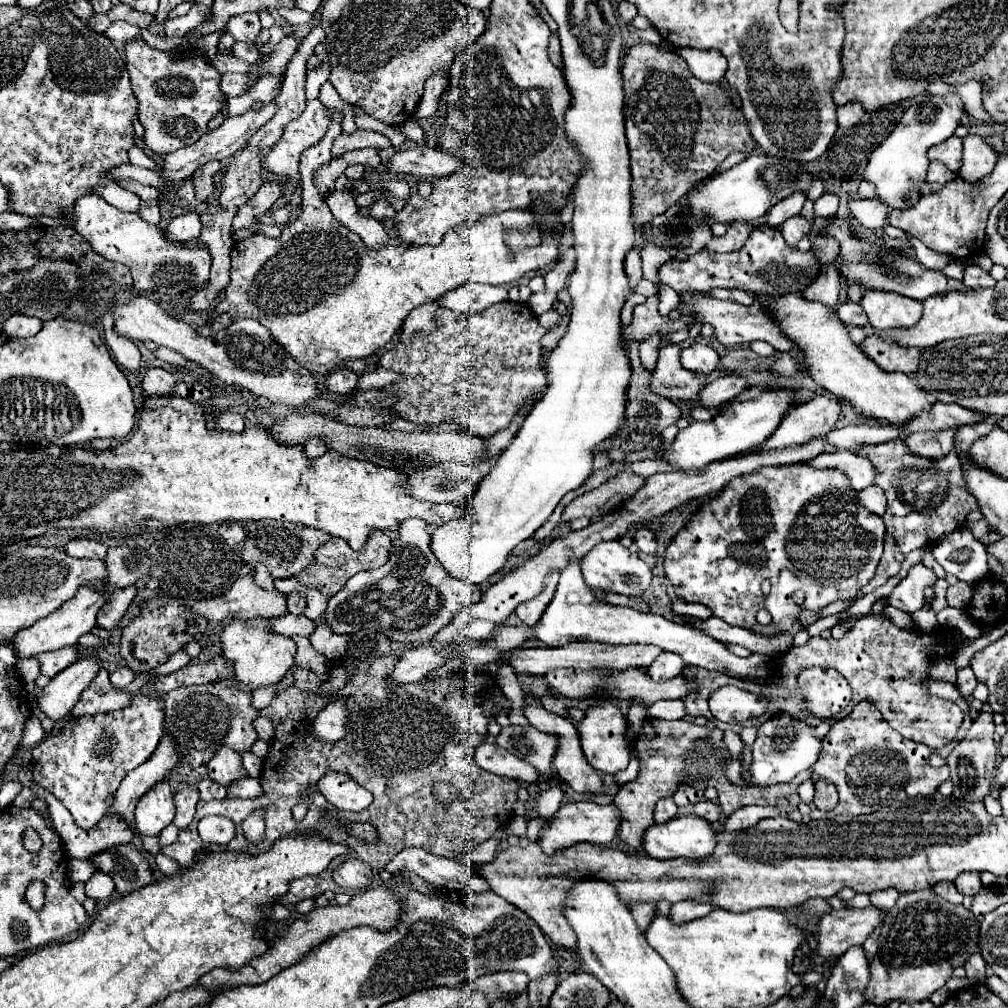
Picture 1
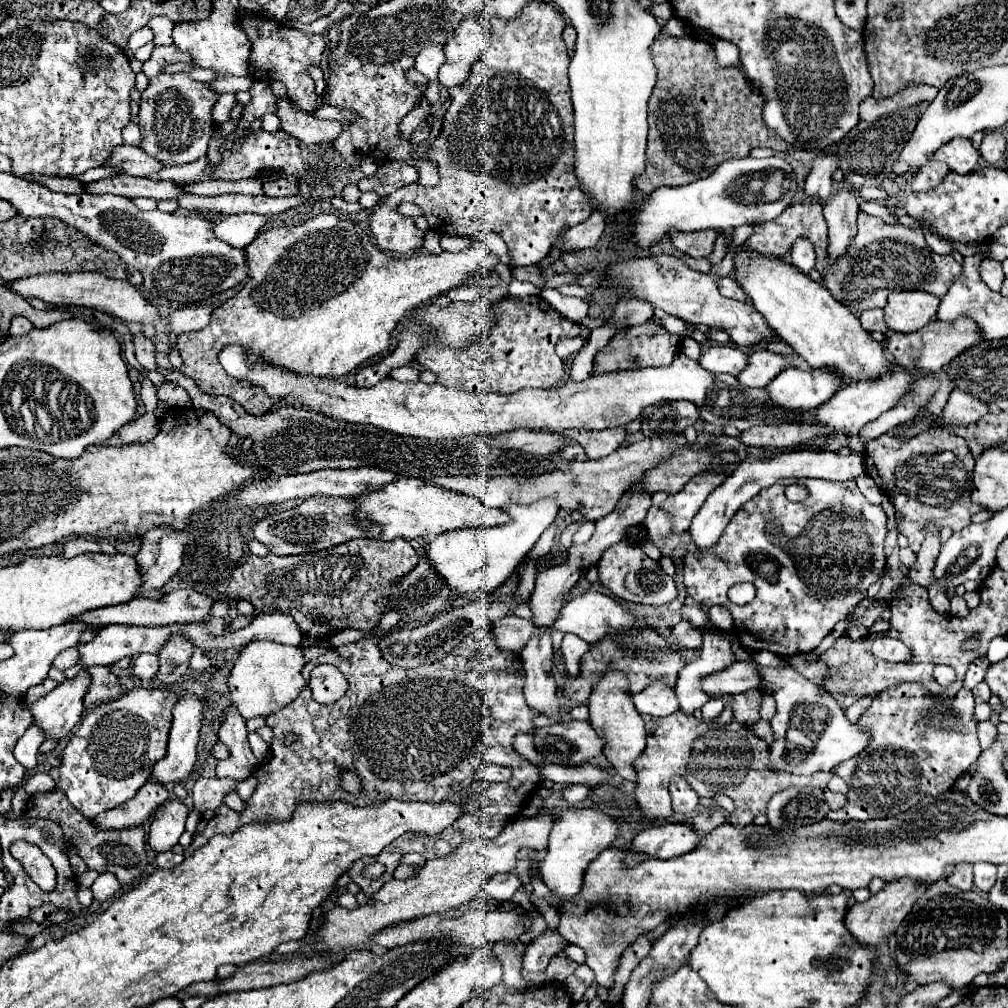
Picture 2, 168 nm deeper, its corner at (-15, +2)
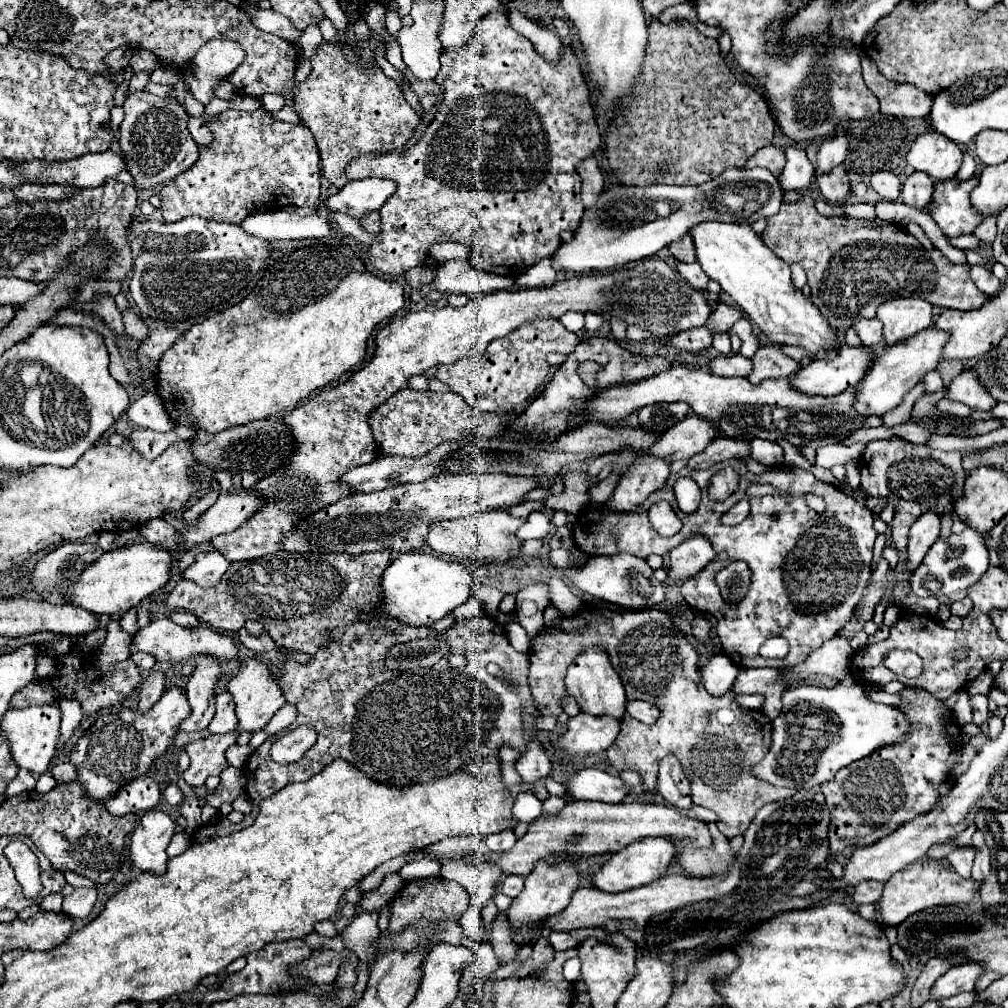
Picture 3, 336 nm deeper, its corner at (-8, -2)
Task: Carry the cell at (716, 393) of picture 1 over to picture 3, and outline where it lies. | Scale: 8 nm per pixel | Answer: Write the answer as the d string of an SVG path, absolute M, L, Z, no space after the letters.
M765 345L759 347L753 355L753 373L749 375L751 383L761 383L775 377L793 377L801 369L801 363L781 353L779 347Z

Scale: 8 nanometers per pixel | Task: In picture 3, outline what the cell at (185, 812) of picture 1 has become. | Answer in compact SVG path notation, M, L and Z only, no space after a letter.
M227 767L225 771L221 771L221 785L213 791L205 795L205 803L211 807L219 807L221 803L233 803L239 795L243 795L245 791L245 775L241 769L235 767Z

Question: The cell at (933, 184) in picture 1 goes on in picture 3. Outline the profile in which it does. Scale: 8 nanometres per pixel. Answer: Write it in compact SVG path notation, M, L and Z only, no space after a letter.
M913 173L905 179L903 183L903 191L901 191L901 201L909 207L915 209L925 209L927 203L931 201L933 195L933 177L925 175L925 173Z

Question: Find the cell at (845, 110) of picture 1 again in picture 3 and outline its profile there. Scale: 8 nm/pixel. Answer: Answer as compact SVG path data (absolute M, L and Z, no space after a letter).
M861 53L862 75L865 84L877 95L881 113L897 117L925 117L931 111L933 97L925 91L917 91L909 83L894 83L877 70L874 61Z

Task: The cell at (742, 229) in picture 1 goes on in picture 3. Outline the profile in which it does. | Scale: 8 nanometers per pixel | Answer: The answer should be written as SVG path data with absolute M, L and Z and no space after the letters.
M803 195L795 205L781 205L781 211L767 221L767 229L761 239L779 255L785 263L799 263L807 273L807 285L811 287L811 301L827 319L833 331L845 331L857 323L857 319L873 319L881 303L895 297L921 297L937 307L973 311L979 309L989 295L981 293L969 279L969 265L951 263L939 249L925 249L913 235L887 221L867 221L849 217L823 217L813 207L813 197Z

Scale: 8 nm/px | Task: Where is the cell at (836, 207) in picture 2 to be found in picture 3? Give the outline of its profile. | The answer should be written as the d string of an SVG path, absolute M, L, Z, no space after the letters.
M843 165L833 167L829 173L823 173L817 177L817 185L821 195L829 201L829 203L841 203L845 199L845 195L849 193L849 177Z

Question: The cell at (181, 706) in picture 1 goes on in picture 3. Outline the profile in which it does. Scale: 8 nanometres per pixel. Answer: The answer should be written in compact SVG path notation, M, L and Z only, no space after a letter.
M233 745L225 755L227 755L229 765L233 765L233 767L243 767L243 763L245 763L245 761L249 759L249 755L251 755L251 747Z

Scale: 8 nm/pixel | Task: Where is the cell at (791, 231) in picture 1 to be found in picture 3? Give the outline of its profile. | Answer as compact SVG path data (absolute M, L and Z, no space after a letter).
M797 263L791 265L791 281L793 281L793 287L799 289L799 291L801 291L801 289L805 287L805 283L807 283L807 277L805 277L803 267L797 265Z

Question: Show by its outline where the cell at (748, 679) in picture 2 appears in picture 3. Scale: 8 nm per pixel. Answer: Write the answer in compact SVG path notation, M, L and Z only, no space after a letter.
M745 669L739 671L733 691L739 695L761 693L765 695L765 715L777 717L781 711L781 695L787 689L785 669Z

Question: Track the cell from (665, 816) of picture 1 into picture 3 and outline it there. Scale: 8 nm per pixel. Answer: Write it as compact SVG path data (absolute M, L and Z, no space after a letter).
M667 755L659 763L659 777L657 777L657 789L659 795L673 805L675 809L689 811L693 801L691 801L691 789L689 781L681 769L681 763L675 755Z

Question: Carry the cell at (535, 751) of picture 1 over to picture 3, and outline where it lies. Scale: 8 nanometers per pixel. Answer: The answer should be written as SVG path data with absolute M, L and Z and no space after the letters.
M579 713L569 719L569 731L557 737L557 755L589 755L601 753L611 747L619 735L621 721L615 717L595 717Z

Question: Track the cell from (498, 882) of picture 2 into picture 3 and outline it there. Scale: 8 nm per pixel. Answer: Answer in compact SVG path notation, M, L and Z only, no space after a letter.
M509 875L509 877L505 877L505 881L503 881L503 885L501 885L501 891L503 891L505 895L509 895L511 899L515 899L515 897L523 891L523 885L525 885L525 879L523 879L523 877Z

